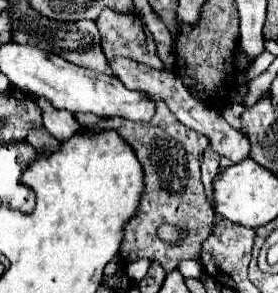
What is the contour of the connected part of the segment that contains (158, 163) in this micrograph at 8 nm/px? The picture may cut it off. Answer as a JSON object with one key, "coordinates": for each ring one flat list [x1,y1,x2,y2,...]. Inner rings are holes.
{"coordinates":[[157,102,157,118,153,122,129,122,125,118,105,118,95,124,95,128,115,128,121,138,137,152,139,162,145,170,145,194,141,198,141,206,137,216,125,226,125,240,121,244,121,256,127,260,149,258,165,266,167,272,175,270,181,260,199,260,201,242,213,232,215,212,205,196,205,188,201,184,201,156,209,146,203,134,195,130,187,130,175,114,163,104],[163,224,177,224,187,232,185,240,179,246,169,246,157,236,157,228]]}

